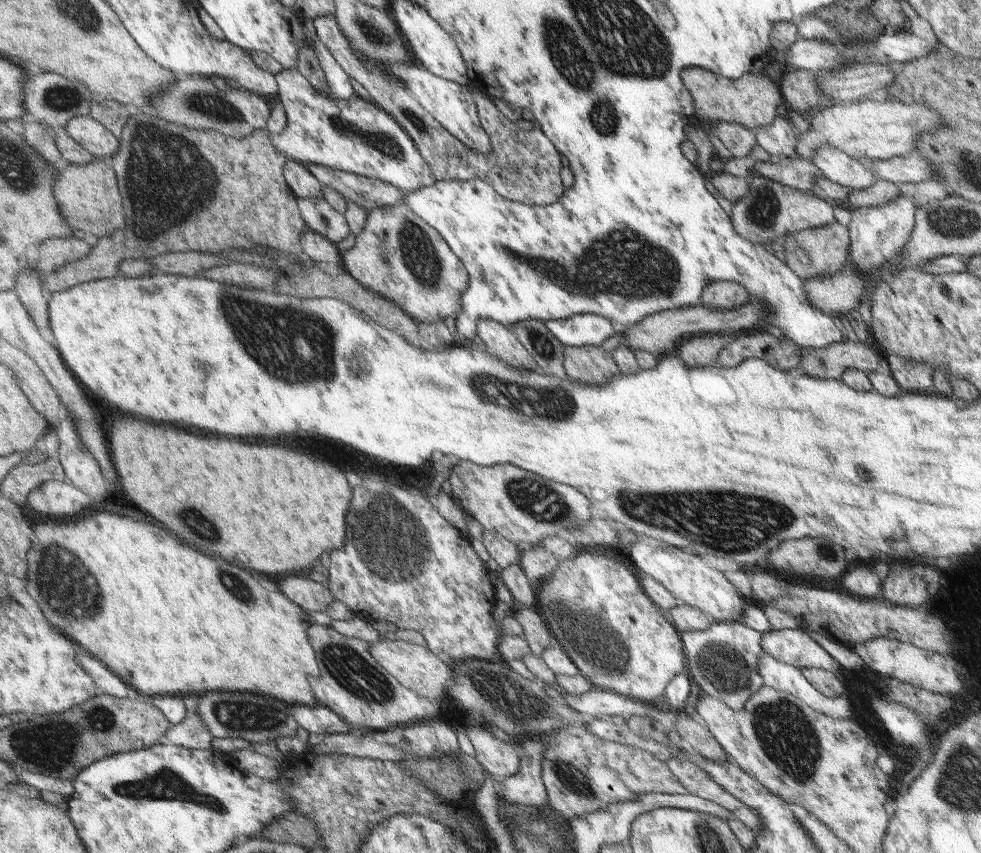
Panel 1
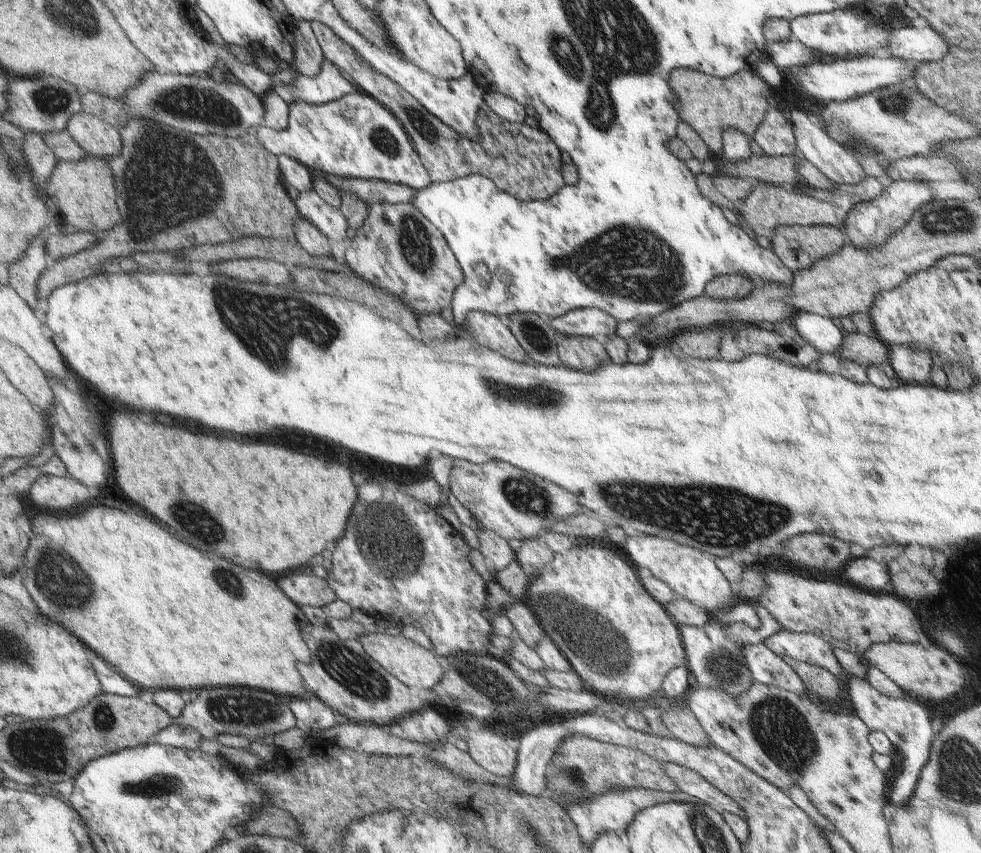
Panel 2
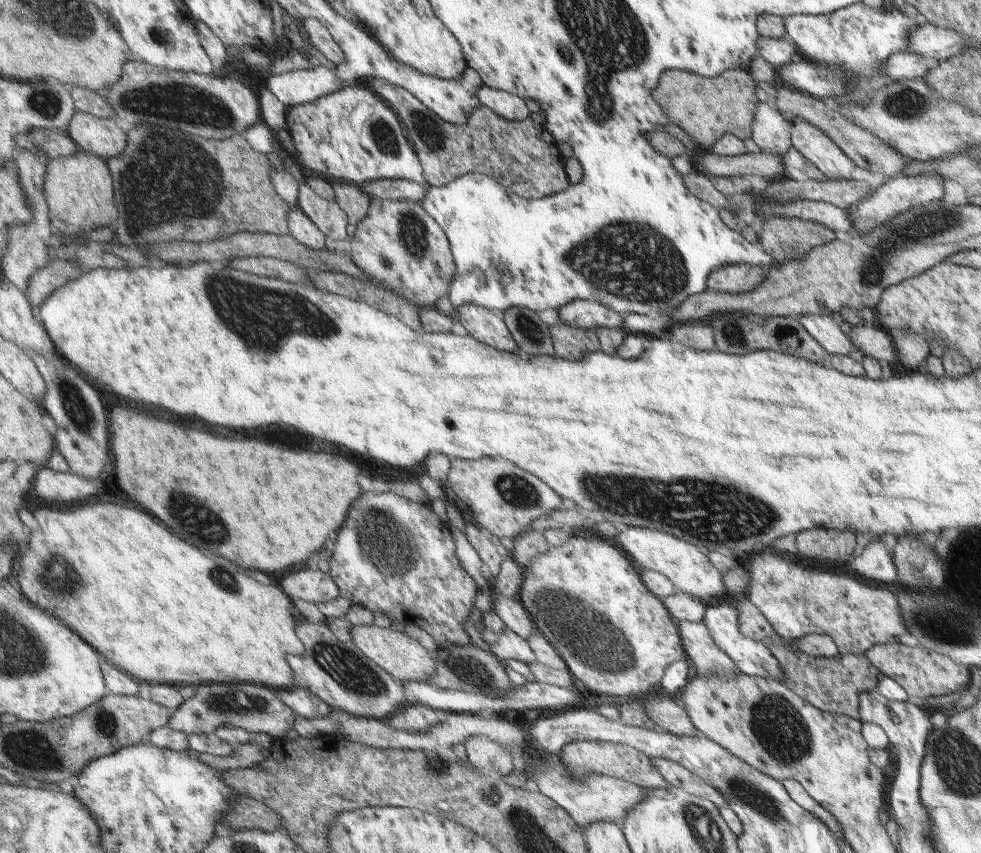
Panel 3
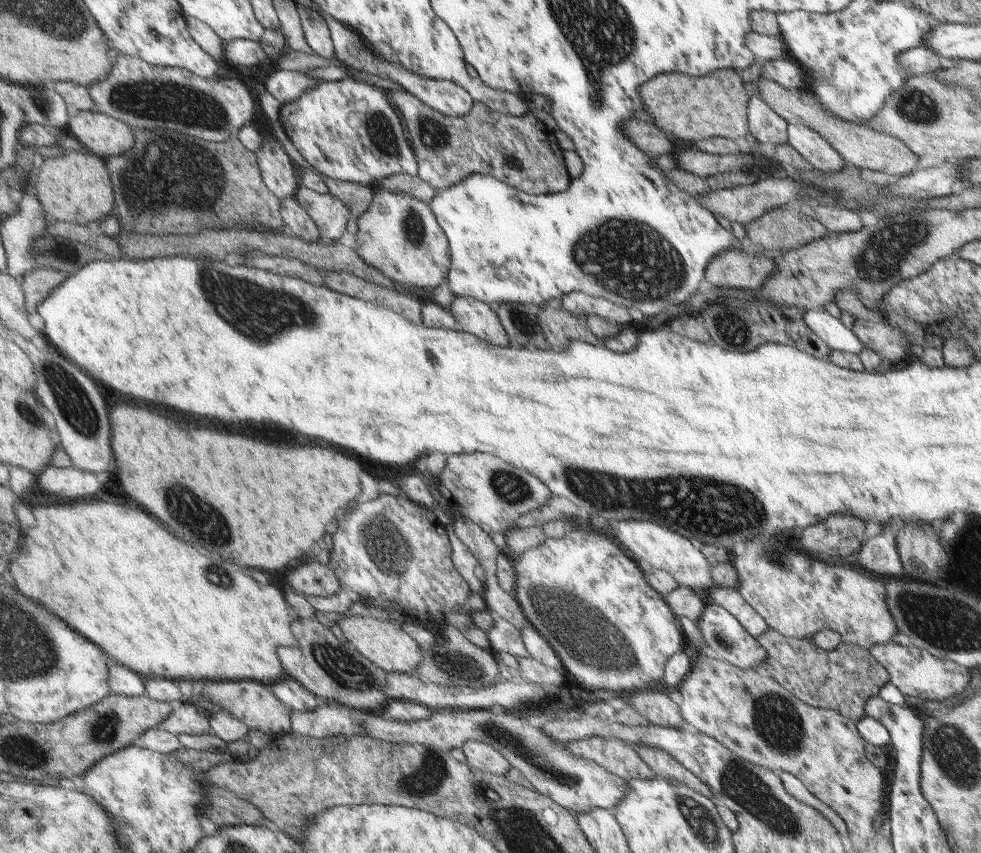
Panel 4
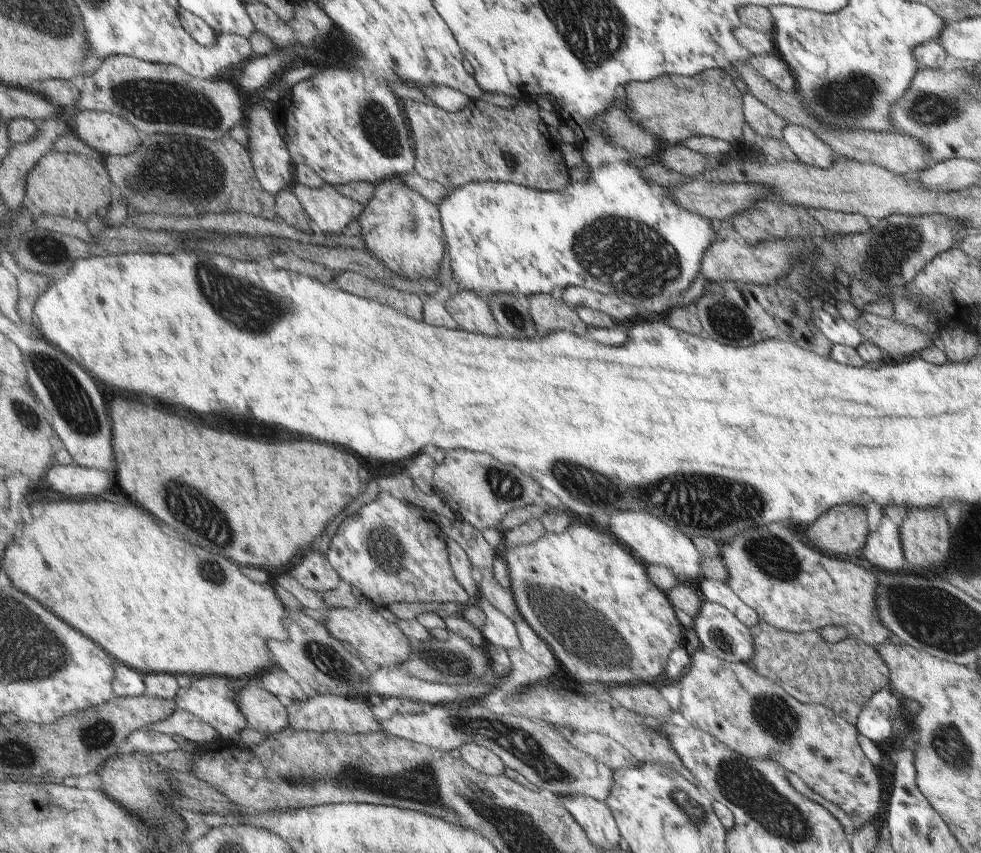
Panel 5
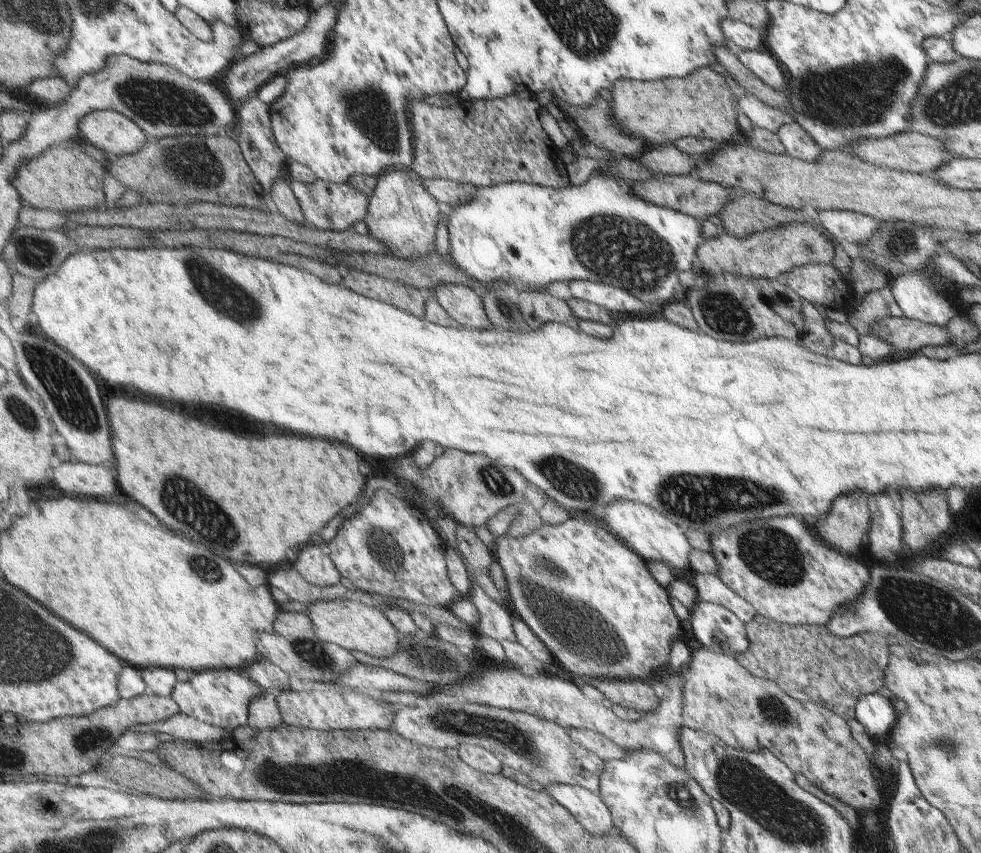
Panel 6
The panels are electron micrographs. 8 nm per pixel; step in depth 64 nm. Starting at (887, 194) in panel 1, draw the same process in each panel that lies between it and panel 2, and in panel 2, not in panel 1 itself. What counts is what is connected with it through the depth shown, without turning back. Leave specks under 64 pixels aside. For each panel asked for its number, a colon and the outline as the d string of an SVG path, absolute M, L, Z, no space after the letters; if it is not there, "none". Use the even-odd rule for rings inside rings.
2: M869 176L863 180L857 180L855 184L833 184L829 190L827 188L821 190L821 188L809 186L805 182L791 186L793 192L799 192L809 198L817 198L819 202L827 202L843 212L849 212L859 202L875 198L881 192L881 188L883 188L883 184L879 184L879 180L869 178Z

